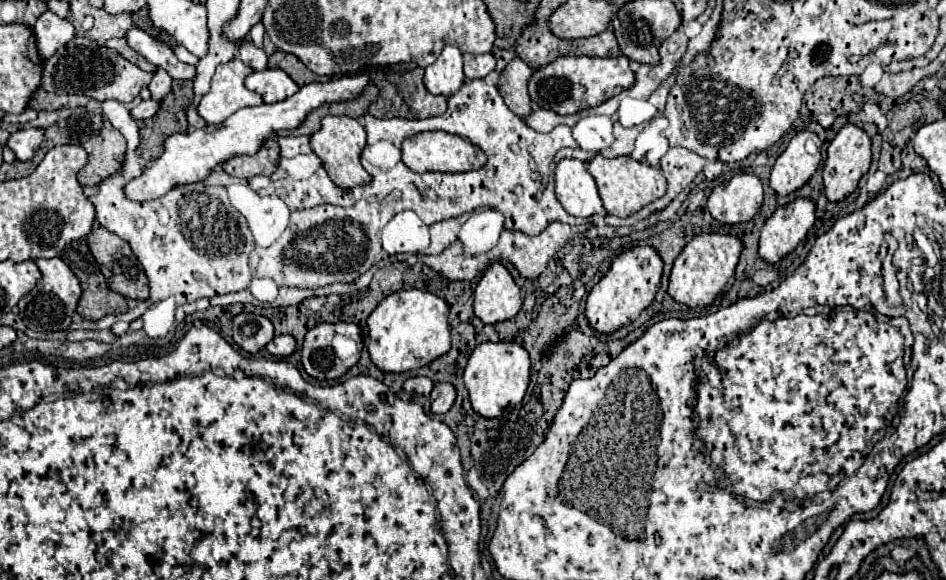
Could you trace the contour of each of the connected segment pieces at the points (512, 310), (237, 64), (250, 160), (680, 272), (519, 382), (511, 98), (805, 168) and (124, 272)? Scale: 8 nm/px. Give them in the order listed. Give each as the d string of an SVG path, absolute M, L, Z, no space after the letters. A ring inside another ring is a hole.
M500 261L492 263L474 291L476 317L484 323L500 323L514 317L520 307L522 297L514 277Z
M238 57L218 65L212 77L210 91L200 99L198 115L206 119L206 123L216 125L230 117L236 109L262 105L262 97L244 87L244 79L250 73L252 69Z
M276 135L268 137L264 145L254 155L238 155L222 163L222 169L234 177L254 177L254 175L272 175L280 147L276 145Z
M700 233L694 235L692 241L682 249L678 259L674 261L670 273L668 293L688 307L704 307L710 305L712 299L724 291L728 281L734 277L734 269L738 265L740 253L744 245L736 235L720 235L720 233Z
M500 341L500 343L480 343L466 365L464 371L464 383L468 387L470 393L470 401L472 401L472 409L488 419L498 417L506 407L518 405L524 399L524 393L528 389L530 383L530 359L528 359L528 351L510 341Z
M514 57L498 75L498 91L508 109L512 109L518 117L526 117L530 113L526 81L532 75L532 71L534 69L528 63L524 63L520 57Z
M800 131L796 133L784 153L776 159L772 173L770 173L770 187L778 195L788 195L796 189L800 189L818 169L820 165L820 147L822 141L812 131ZM812 141L816 145L816 153L808 153L806 143Z
M94 223L88 247L112 291L130 299L148 299L148 279L124 239Z

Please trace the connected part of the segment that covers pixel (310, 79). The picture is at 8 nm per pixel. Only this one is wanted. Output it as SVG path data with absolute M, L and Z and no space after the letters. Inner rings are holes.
M276 51L274 55L270 55L268 67L278 67L278 69L286 71L292 77L292 81L296 81L296 85L300 85L300 87L314 83L314 81L326 81L328 79L328 77L320 77L320 75L312 73L310 69L306 69L306 65L296 55L290 55L284 51Z

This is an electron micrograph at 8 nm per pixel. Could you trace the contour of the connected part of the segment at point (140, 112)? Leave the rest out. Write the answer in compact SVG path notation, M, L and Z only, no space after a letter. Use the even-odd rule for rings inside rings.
M144 99L144 101L140 101L136 107L132 107L132 117L136 119L136 121L144 121L144 119L148 119L148 117L152 117L154 113L158 111L158 101L156 99Z

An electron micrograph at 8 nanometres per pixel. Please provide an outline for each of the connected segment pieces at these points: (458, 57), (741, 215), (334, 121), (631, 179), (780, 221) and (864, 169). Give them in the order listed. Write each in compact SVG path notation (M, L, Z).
M446 45L438 59L430 67L426 67L424 85L434 95L450 97L462 87L462 83L464 83L462 53L456 45Z
M736 173L728 183L718 183L710 197L708 197L708 209L714 219L720 223L742 223L750 221L762 207L762 181L754 173Z
M326 115L322 119L320 131L316 131L310 137L312 151L322 159L322 165L324 165L324 169L328 169L328 175L342 189L352 189L352 187L358 187L358 185L364 185L370 181L370 175L360 165L360 153L362 153L364 145L366 145L364 127L348 115L340 115L340 117L338 115Z
M596 155L592 161L588 161L588 173L596 181L604 209L616 217L628 217L666 193L666 179L660 173L660 169L652 165L644 165L632 157L608 159L608 157Z
M798 197L784 207L778 207L764 223L760 233L760 257L776 263L796 249L806 237L816 219L816 203L808 197Z
M848 123L836 133L834 141L828 147L828 157L824 163L824 191L830 201L842 201L846 195L850 195L858 187L860 177L866 175L870 169L870 161L872 161L870 145L872 145L870 135L856 125Z

